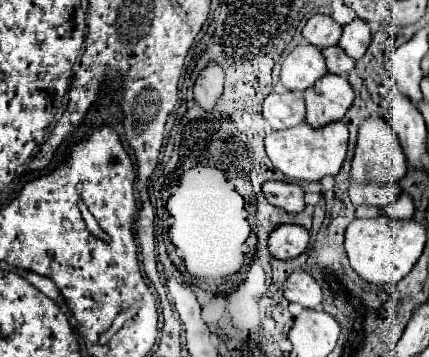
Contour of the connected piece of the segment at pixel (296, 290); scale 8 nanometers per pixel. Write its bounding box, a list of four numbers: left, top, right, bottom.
[283,271,323,309]

